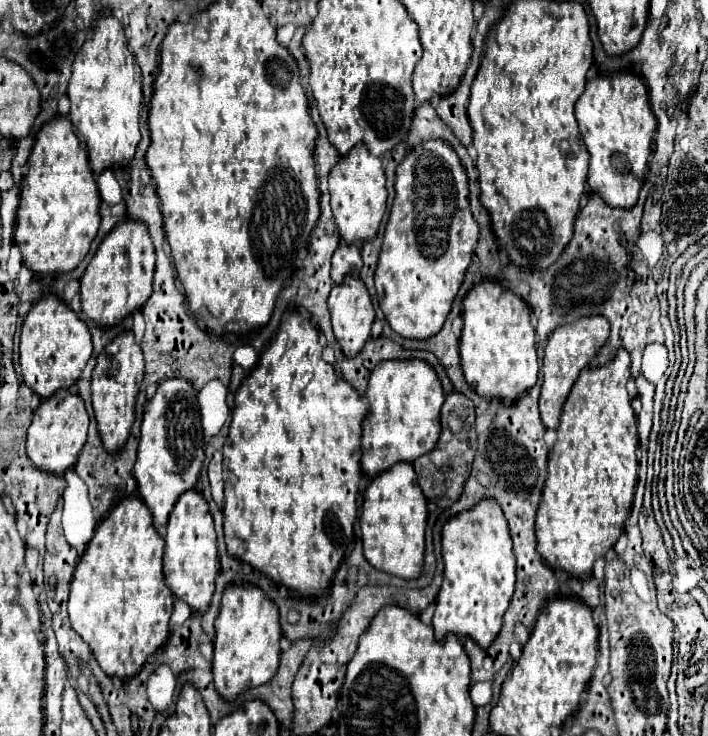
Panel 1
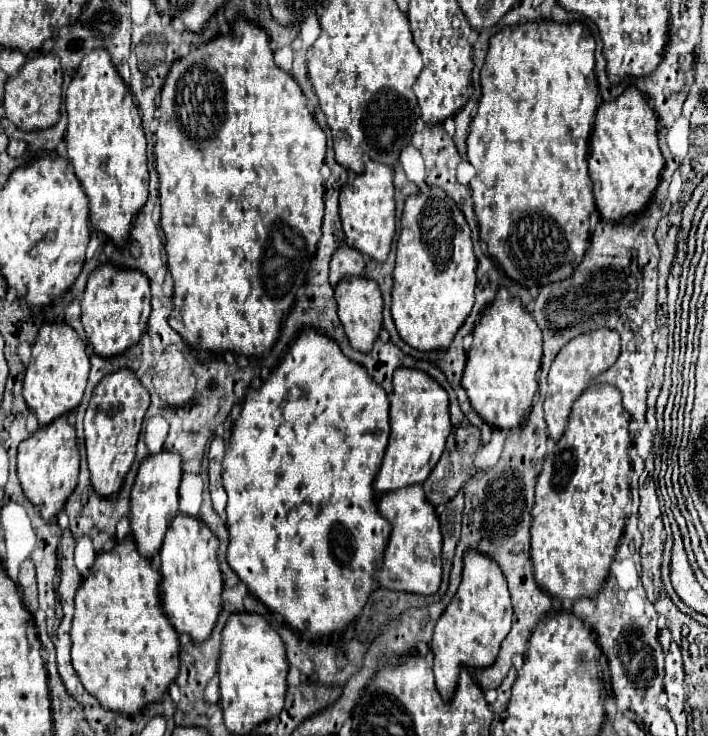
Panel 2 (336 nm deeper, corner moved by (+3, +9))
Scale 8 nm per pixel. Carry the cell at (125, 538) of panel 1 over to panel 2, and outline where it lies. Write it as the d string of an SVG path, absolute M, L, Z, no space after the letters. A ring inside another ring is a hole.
M126 538L122 542L118 542L114 546L114 550L110 552L104 552L102 556L96 558L90 574L84 578L78 594L76 594L76 610L74 610L74 622L72 622L72 630L70 630L70 636L72 636L72 666L80 678L80 682L84 684L84 688L102 704L104 710L112 710L112 712L118 712L118 714L138 714L142 712L148 704L154 704L154 702L162 702L164 694L168 692L170 684L176 680L178 676L178 670L180 670L180 642L178 642L178 634L176 630L172 630L172 624L168 622L168 618L164 618L164 612L160 610L160 598L156 598L156 590L160 586L160 574L156 574L156 570L150 566L148 560L144 560L138 552L136 552L136 544L134 540Z

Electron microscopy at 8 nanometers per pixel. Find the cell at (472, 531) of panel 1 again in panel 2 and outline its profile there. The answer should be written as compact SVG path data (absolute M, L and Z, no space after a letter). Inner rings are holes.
M468 550L464 556L464 572L456 598L452 598L446 612L440 616L434 638L430 642L430 650L434 654L436 688L442 694L444 702L450 702L454 698L460 668L486 668L496 662L500 644L510 632L510 624L510 592L500 566L488 556Z

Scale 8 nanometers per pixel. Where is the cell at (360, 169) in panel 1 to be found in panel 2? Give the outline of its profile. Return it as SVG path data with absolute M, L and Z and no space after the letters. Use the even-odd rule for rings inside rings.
M366 162L366 170L356 176L352 184L346 184L340 192L340 218L346 234L346 244L360 250L376 262L388 258L394 234L396 234L396 204L394 204L394 170L382 162Z

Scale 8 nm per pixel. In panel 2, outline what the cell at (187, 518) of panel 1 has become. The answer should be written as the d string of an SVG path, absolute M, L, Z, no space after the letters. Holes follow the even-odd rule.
M178 514L172 520L172 526L168 528L162 548L160 548L160 602L162 602L162 610L166 614L166 618L170 620L170 624L174 626L174 630L178 634L188 634L194 642L204 642L210 634L212 628L218 620L218 614L222 610L222 572L218 566L218 542L212 534L212 530L208 530L208 526L202 524L202 520L190 518L190 516L182 516Z

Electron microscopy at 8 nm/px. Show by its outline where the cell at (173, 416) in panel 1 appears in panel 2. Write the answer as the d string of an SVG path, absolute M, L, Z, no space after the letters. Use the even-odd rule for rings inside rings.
M158 452L148 456L140 472L136 476L136 484L132 488L132 510L130 510L130 526L132 526L132 538L136 542L138 552L144 558L154 558L154 554L160 550L160 542L172 522L172 518L178 514L178 486L182 480L182 458L174 452Z

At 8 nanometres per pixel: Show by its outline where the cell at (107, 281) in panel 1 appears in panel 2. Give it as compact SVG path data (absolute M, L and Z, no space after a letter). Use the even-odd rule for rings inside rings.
M98 266L82 294L82 324L94 354L112 358L134 344L146 332L150 316L150 282L138 270L120 270L116 266Z

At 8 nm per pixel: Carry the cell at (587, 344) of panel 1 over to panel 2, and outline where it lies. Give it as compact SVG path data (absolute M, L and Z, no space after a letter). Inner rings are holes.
M594 330L592 334L572 338L572 342L568 342L568 346L564 346L560 354L554 358L548 372L548 394L544 402L548 436L554 442L558 442L566 430L572 404L580 398L580 394L590 386L590 382L598 374L608 370L618 360L618 356L620 356L620 336L614 330Z

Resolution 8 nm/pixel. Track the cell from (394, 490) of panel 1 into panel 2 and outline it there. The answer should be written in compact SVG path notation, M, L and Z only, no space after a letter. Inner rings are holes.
M414 484L384 494L378 502L378 510L392 524L392 534L384 552L382 570L378 572L380 586L424 596L436 594L442 584L442 534L436 510L426 500L422 486Z

